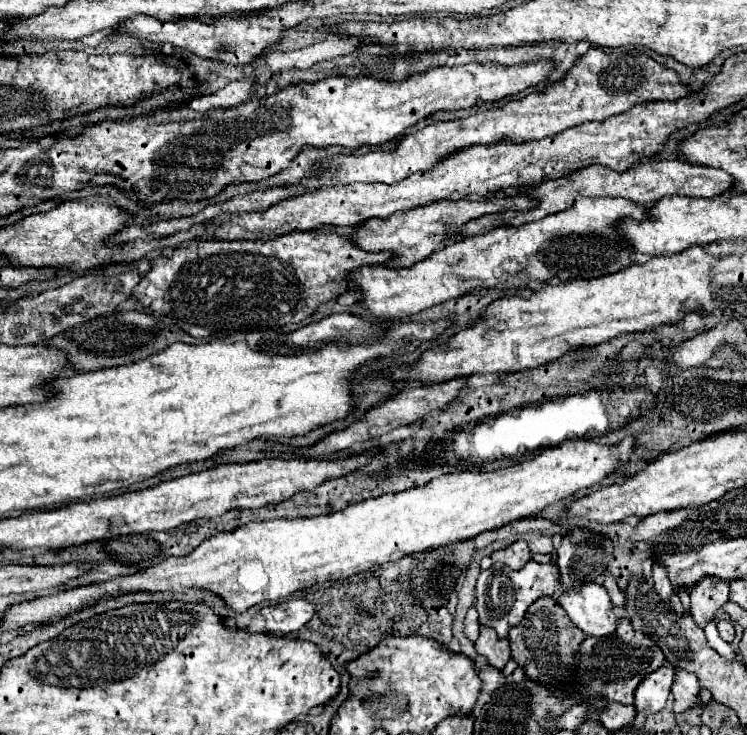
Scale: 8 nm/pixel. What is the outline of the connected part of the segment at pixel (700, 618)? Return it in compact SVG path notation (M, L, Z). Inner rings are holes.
M700 582L690 590L690 598L692 618L700 628L704 628L728 602L728 582Z

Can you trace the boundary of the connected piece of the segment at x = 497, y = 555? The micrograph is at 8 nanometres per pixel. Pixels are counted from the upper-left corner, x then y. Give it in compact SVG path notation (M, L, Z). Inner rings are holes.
M518 540L518 542L514 542L512 546L494 552L494 554L492 554L492 560L494 560L494 562L502 562L502 564L506 564L506 566L512 568L512 570L520 570L520 568L530 560L528 544L526 544L524 540Z

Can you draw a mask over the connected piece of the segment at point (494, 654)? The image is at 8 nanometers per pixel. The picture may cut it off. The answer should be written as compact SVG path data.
M482 626L480 628L480 636L478 640L474 642L476 646L476 652L482 654L490 666L502 670L506 666L506 662L510 660L510 642L508 640L498 640L494 630Z

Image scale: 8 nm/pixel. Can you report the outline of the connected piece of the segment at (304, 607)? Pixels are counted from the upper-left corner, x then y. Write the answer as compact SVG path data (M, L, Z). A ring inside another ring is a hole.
M292 598L278 606L266 606L260 614L266 618L268 634L290 634L300 630L312 618L314 604L302 598Z

